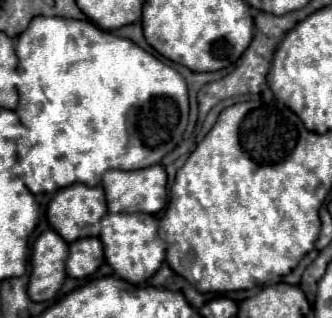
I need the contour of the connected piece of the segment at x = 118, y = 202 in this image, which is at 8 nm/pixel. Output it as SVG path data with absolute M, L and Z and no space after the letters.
M160 164L140 168L140 170L108 170L102 178L108 210L110 212L146 212L156 214L166 206L168 178Z

